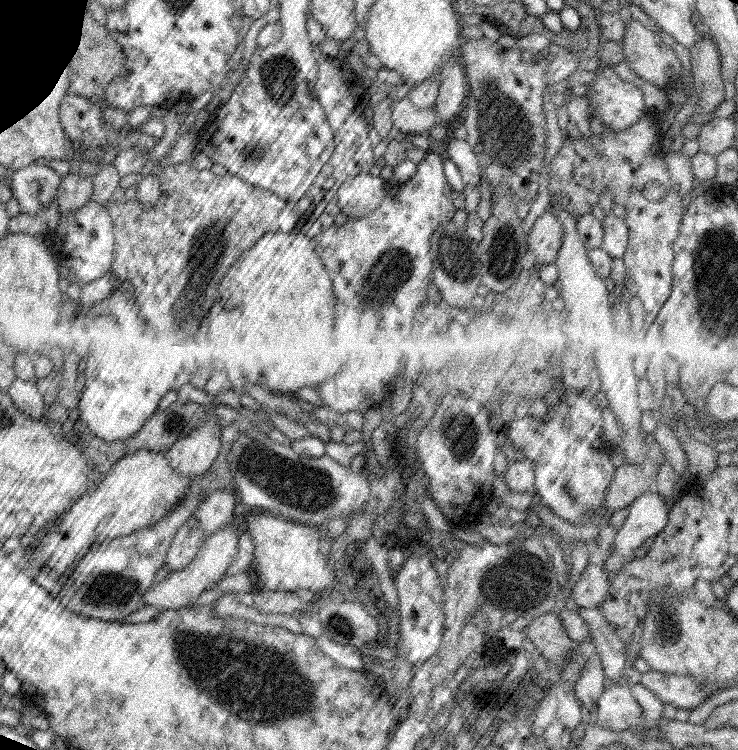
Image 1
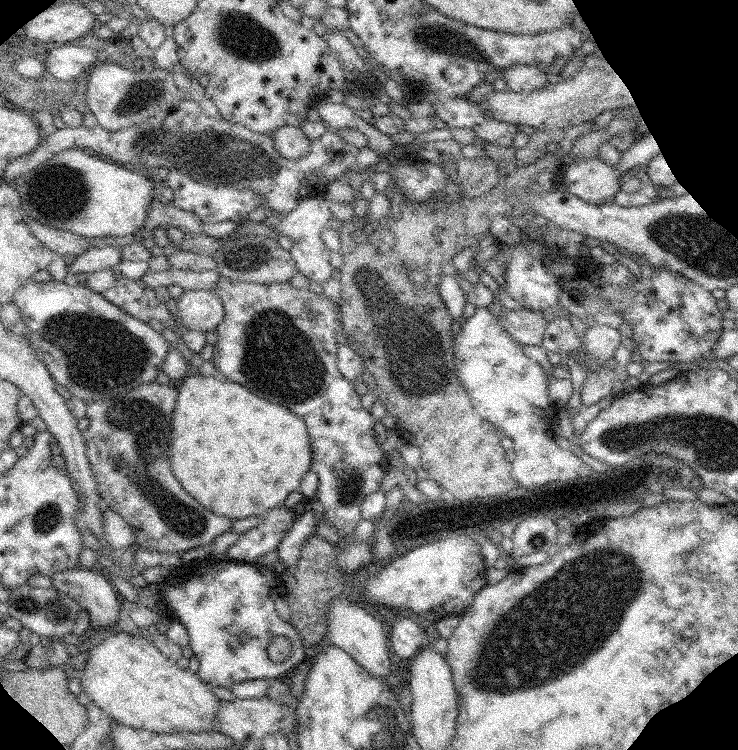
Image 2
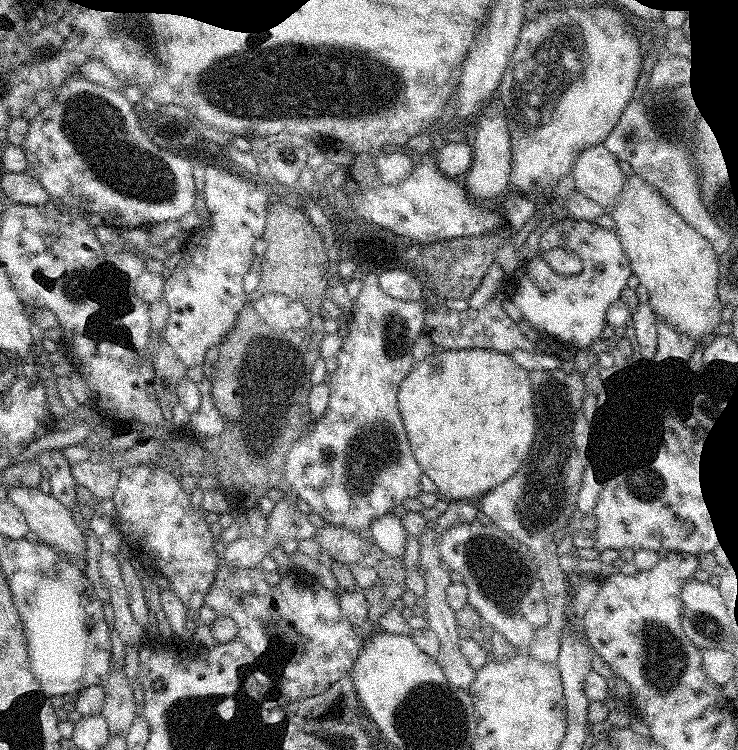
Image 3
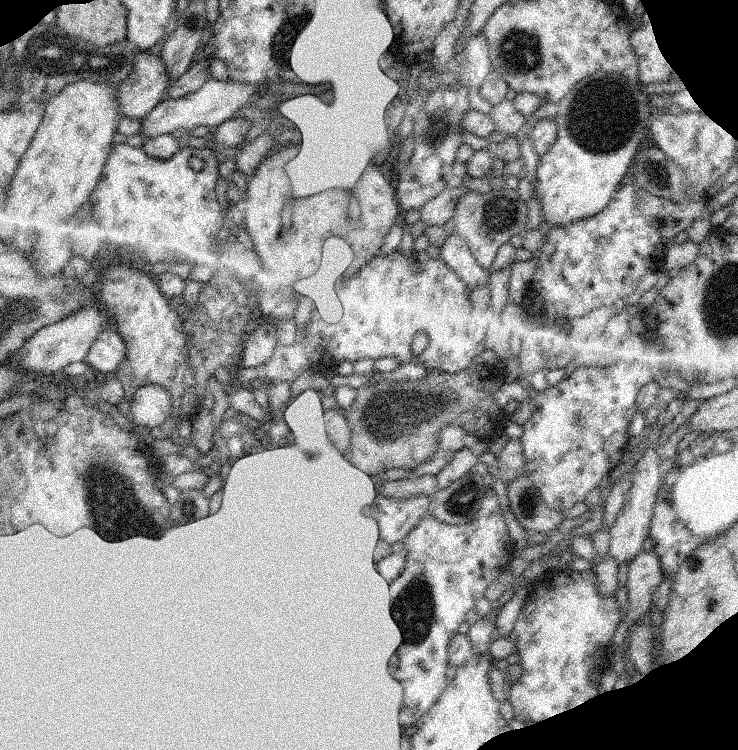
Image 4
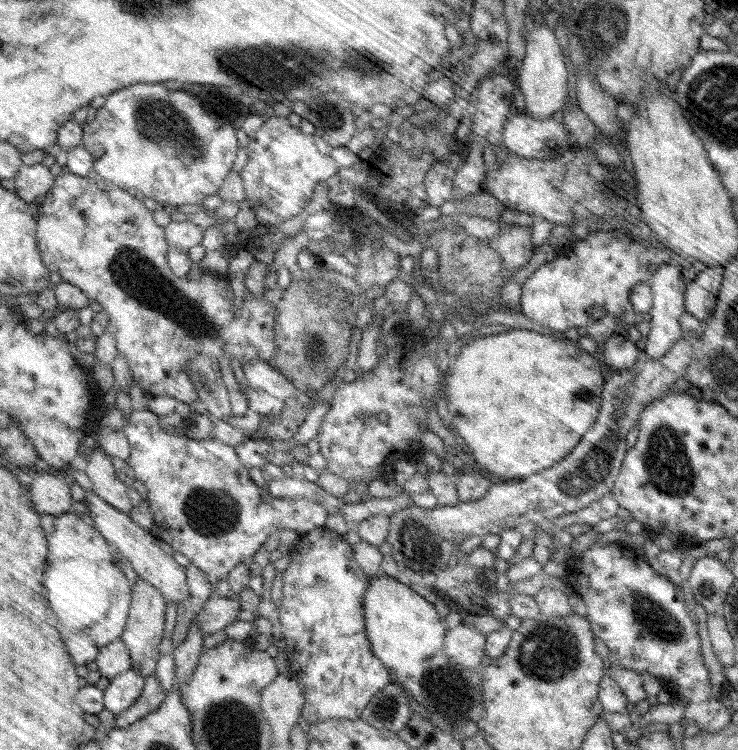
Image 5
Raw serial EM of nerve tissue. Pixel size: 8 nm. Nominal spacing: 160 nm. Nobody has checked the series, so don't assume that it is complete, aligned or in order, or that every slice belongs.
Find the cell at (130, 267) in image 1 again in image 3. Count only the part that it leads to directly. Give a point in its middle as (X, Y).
(541, 497)

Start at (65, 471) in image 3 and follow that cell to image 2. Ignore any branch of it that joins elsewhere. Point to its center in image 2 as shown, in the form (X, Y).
(415, 44)

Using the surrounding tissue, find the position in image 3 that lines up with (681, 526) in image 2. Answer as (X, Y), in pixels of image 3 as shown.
(163, 76)

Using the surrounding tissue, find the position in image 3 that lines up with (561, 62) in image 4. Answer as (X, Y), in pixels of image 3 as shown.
(496, 705)

